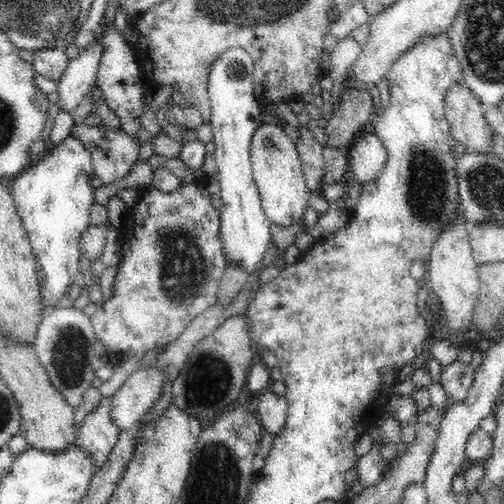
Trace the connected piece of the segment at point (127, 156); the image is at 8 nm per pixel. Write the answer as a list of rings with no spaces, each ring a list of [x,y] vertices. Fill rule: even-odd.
[[[86,122],[73,123],[71,136],[82,142],[93,162],[95,179],[102,184],[112,184],[128,174],[139,160],[138,138],[132,138],[120,129],[113,129],[103,123],[90,126]]]

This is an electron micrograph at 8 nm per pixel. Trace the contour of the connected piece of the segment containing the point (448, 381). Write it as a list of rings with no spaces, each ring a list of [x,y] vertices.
[[[452,362],[443,366],[442,376],[438,383],[442,385],[448,400],[462,403],[467,397],[469,389],[474,384],[475,370],[469,362]]]

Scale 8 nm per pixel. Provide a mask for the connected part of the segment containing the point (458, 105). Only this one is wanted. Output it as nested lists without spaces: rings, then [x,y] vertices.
[[[456,81],[448,89],[445,98],[445,116],[449,123],[450,130],[456,142],[462,142],[466,146],[467,152],[486,152],[492,151],[493,132],[490,125],[485,120],[486,108],[480,103],[478,97],[470,91],[468,85],[464,85],[463,81]]]

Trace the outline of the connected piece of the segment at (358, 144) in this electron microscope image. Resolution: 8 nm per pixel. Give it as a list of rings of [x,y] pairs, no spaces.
[[[365,133],[349,149],[349,168],[360,183],[374,182],[384,168],[387,152],[374,133]]]

